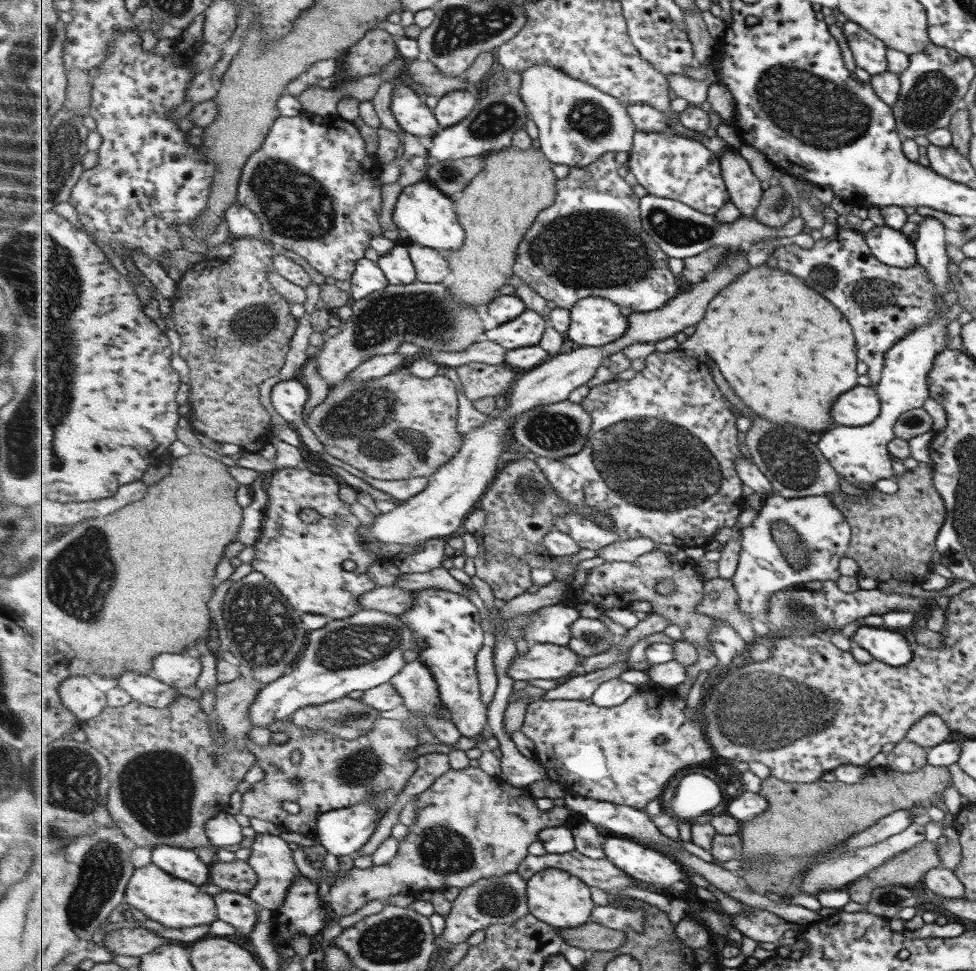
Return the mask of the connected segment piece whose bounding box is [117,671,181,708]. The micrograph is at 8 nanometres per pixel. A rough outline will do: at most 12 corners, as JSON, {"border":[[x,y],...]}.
{"border":[[127,671],[117,685],[133,700],[165,708],[181,695],[150,674]]}

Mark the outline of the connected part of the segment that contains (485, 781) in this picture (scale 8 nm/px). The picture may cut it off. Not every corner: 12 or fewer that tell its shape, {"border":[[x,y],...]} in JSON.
{"border":[[449,769],[383,866],[339,869],[336,917],[517,872],[575,826],[524,786]]}

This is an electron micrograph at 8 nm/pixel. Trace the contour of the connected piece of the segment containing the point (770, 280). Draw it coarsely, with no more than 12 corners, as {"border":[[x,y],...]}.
{"border":[[767,264],[677,348],[819,434],[859,386],[846,317]]}

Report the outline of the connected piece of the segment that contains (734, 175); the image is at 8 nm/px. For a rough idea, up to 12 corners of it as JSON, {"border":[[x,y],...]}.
{"border":[[739,151],[719,157],[730,200],[754,217],[764,193]]}

